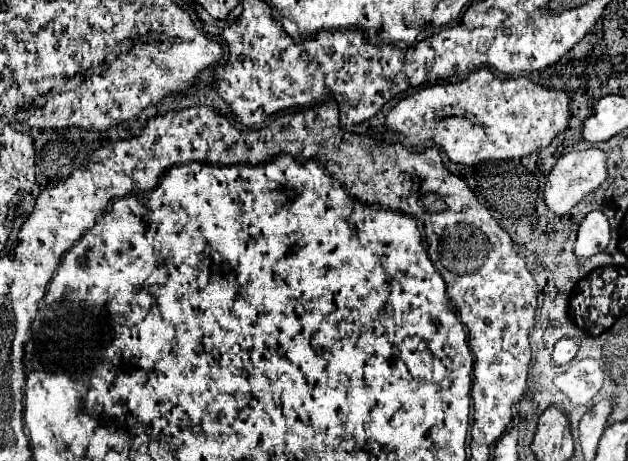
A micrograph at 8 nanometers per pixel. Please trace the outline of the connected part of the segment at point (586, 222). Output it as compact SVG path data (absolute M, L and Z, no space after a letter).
M594 210L580 222L574 252L578 258L590 258L594 254L604 252L608 242L610 242L610 222L604 212Z

